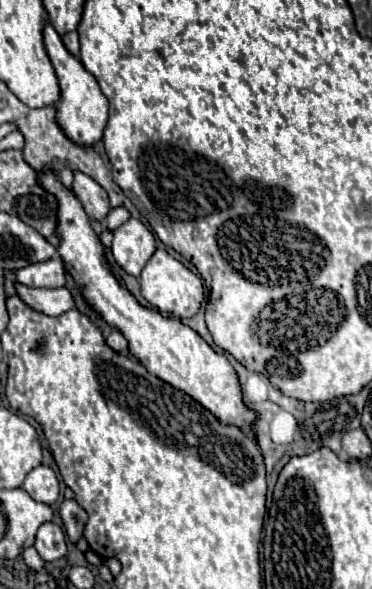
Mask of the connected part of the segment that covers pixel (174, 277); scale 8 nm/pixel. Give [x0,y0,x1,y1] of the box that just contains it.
[139,250,205,320]

